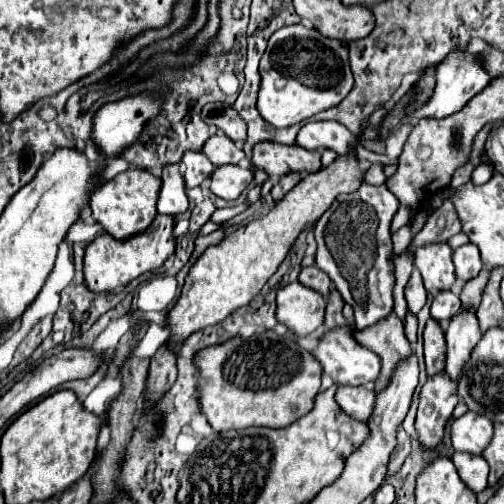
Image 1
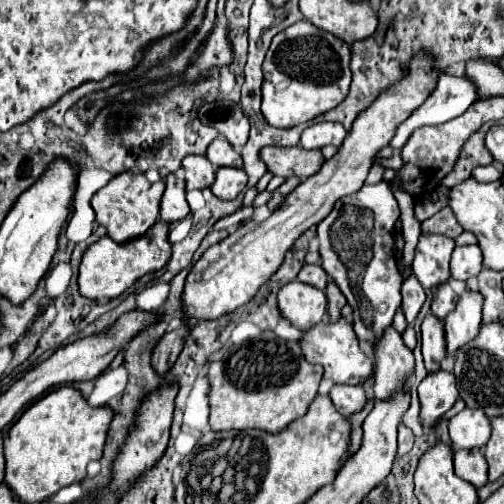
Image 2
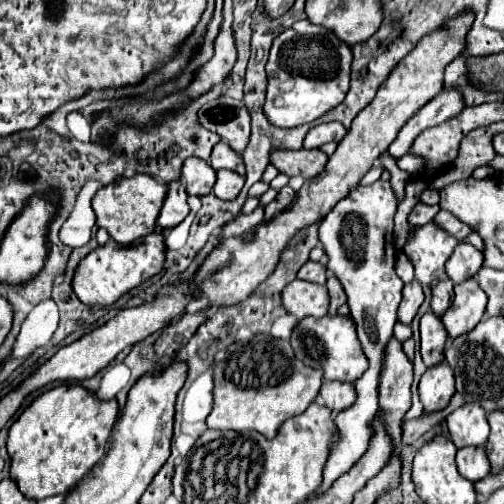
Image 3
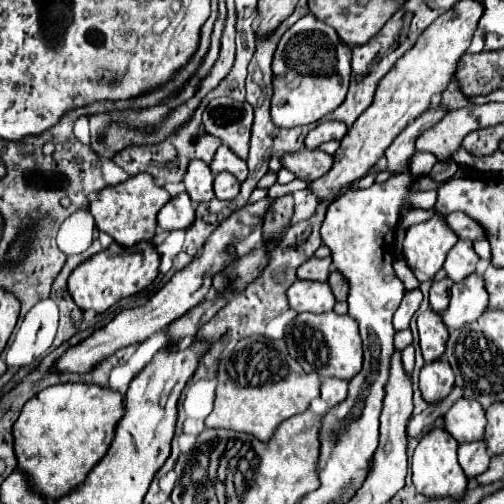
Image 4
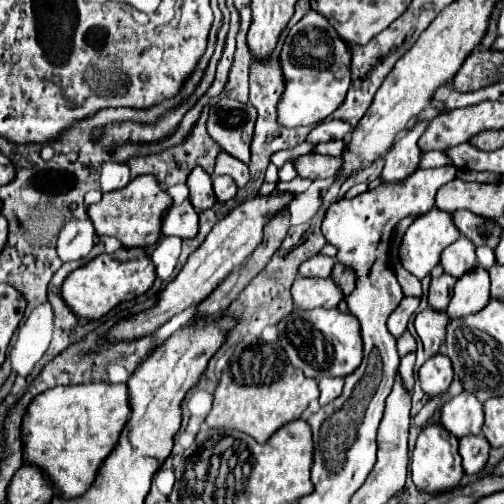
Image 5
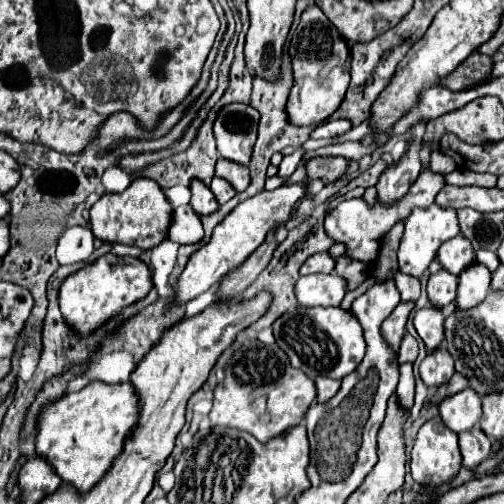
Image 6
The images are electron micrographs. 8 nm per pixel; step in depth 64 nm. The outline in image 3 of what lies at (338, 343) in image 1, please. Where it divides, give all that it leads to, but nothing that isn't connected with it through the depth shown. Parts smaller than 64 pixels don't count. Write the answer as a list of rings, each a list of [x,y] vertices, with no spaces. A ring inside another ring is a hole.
[[[324,316],[318,320],[304,318],[290,340],[296,356],[300,356],[300,360],[306,366],[324,370],[324,380],[354,384],[368,370],[368,358],[362,352],[362,346],[356,336],[356,326],[352,324],[350,318],[344,316]]]

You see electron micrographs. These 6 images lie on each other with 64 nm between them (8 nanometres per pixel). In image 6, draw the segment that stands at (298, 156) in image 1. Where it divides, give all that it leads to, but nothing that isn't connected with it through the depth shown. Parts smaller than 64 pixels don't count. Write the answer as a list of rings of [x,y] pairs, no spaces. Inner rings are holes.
[[[314,156],[306,162],[308,178],[312,178],[312,180],[322,178],[326,184],[342,178],[346,168],[348,168],[348,162],[346,162],[346,158],[340,158],[340,156],[336,156],[336,158],[334,156]]]

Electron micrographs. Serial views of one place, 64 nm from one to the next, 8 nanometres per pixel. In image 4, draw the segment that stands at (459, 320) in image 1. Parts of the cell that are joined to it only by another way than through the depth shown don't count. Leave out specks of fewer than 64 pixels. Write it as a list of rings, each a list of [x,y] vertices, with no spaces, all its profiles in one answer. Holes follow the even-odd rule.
[[[470,274],[462,282],[452,286],[450,306],[442,314],[448,328],[462,328],[464,324],[476,322],[488,308],[488,292],[480,274]]]

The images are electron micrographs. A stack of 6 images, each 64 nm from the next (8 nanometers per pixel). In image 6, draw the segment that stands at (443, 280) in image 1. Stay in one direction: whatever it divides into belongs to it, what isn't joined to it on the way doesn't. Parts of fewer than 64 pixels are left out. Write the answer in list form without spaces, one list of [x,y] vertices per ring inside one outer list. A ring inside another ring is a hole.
[[[432,204],[430,208],[416,208],[412,210],[412,214],[404,220],[406,230],[404,236],[400,240],[400,250],[398,250],[398,262],[400,262],[400,272],[404,274],[412,274],[416,278],[420,278],[424,274],[424,270],[430,266],[430,262],[436,258],[438,248],[460,234],[458,228],[458,218],[456,218],[456,210],[452,208],[440,208],[438,204]]]

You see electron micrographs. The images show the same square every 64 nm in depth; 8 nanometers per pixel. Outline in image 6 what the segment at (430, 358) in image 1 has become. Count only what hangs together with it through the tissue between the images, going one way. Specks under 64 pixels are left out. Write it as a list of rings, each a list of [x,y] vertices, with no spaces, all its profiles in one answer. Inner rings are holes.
[[[426,306],[416,312],[414,328],[418,336],[424,340],[426,350],[434,352],[444,340],[444,314],[434,306]]]

